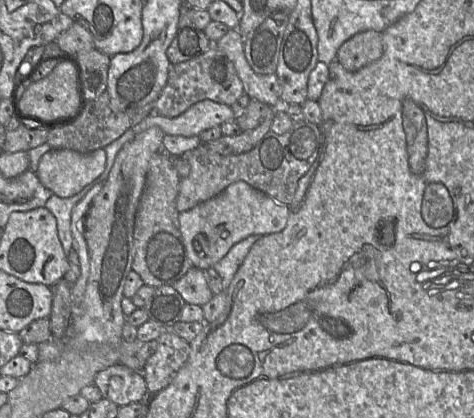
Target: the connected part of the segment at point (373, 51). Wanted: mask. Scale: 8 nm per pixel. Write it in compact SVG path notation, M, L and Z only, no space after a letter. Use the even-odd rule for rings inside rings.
M367 30L355 34L338 49L336 60L347 70L357 71L383 54L383 36L381 32Z

